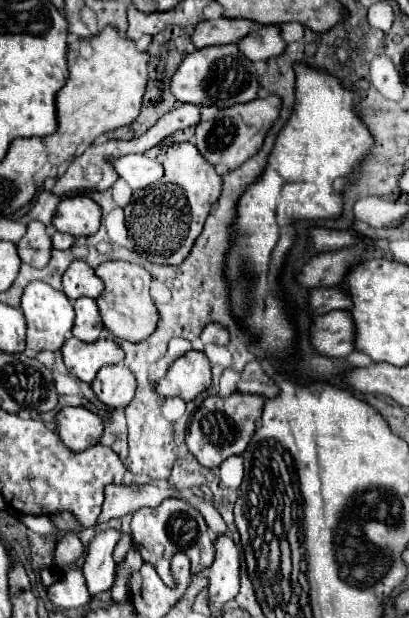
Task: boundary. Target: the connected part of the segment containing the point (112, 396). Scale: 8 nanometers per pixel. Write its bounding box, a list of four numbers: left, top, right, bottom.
[92,365,136,407]

